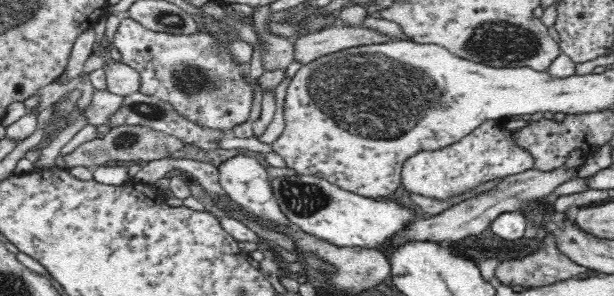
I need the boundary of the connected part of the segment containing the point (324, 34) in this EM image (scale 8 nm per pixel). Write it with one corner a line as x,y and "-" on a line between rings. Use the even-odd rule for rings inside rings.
333,25
301,36
295,40
295,60
309,63
325,55
353,47
389,43
394,37
383,35
366,25

